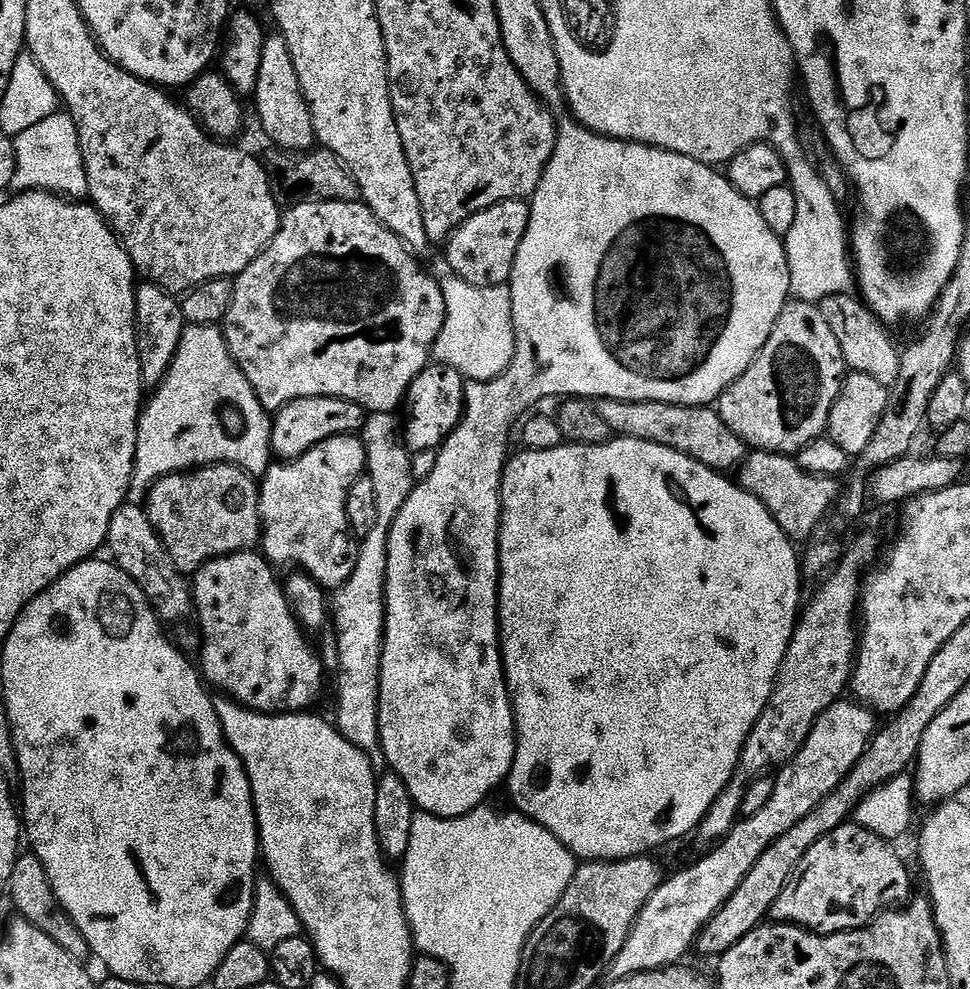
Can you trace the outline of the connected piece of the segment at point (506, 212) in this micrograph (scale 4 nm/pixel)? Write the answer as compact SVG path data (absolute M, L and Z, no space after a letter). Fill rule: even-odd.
M503 200L478 214L474 214L446 241L451 275L464 279L474 287L502 287L512 279L514 258L518 258L518 246L526 238L532 213L529 201Z

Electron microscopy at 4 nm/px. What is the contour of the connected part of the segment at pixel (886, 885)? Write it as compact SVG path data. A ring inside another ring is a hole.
M855 822L838 826L838 830L826 834L826 838L814 842L814 846L806 850L806 858L798 862L782 894L778 894L778 902L774 902L770 913L771 919L781 924L794 924L800 928L807 928L808 931L818 932L823 936L848 932L871 924L881 912L885 911L886 905L903 905L913 895L908 868L892 848L895 847L889 841L870 830L861 828Z

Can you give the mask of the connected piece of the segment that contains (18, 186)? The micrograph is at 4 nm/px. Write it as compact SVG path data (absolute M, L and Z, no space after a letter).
M57 114L22 131L14 138L16 170L10 190L19 194L30 191L49 191L57 194L66 190L88 189L88 175L82 158L80 135L72 116Z

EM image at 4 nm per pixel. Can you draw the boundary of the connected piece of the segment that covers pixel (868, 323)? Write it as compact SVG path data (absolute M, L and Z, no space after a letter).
M828 294L824 301L819 301L818 307L822 318L826 318L826 322L830 322L830 330L834 330L834 338L838 338L838 346L842 346L842 358L845 365L852 372L861 372L870 378L874 378L874 382L878 382L882 387L891 389L895 384L898 374L900 373L900 357L901 349L896 349L896 344L892 341L892 336L887 332L885 321L881 320L876 314L870 311L863 299L852 296L832 296L836 294Z

